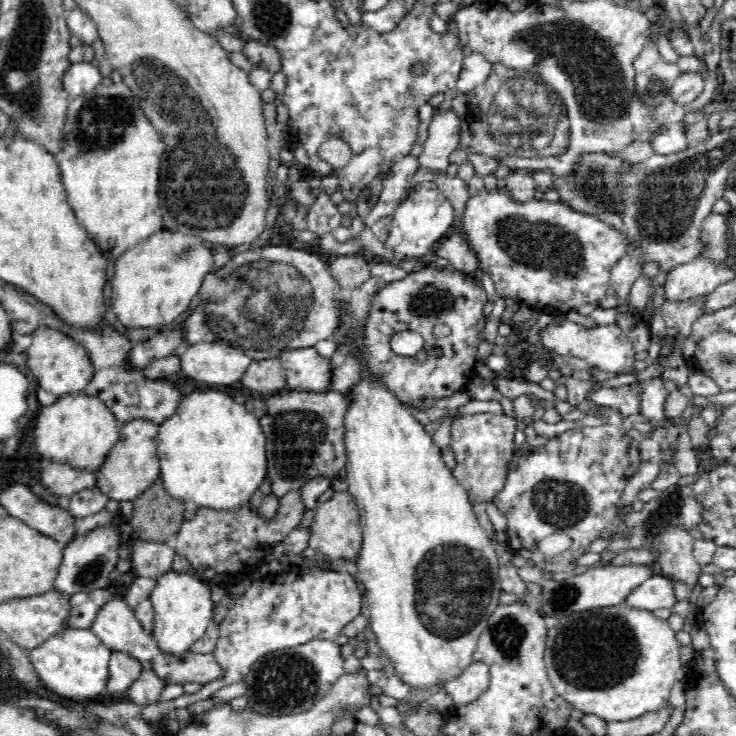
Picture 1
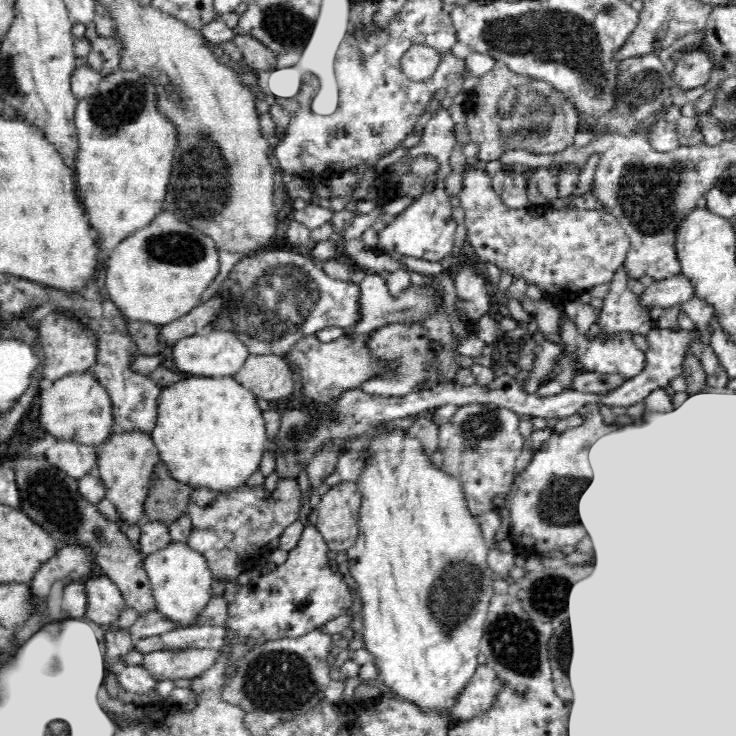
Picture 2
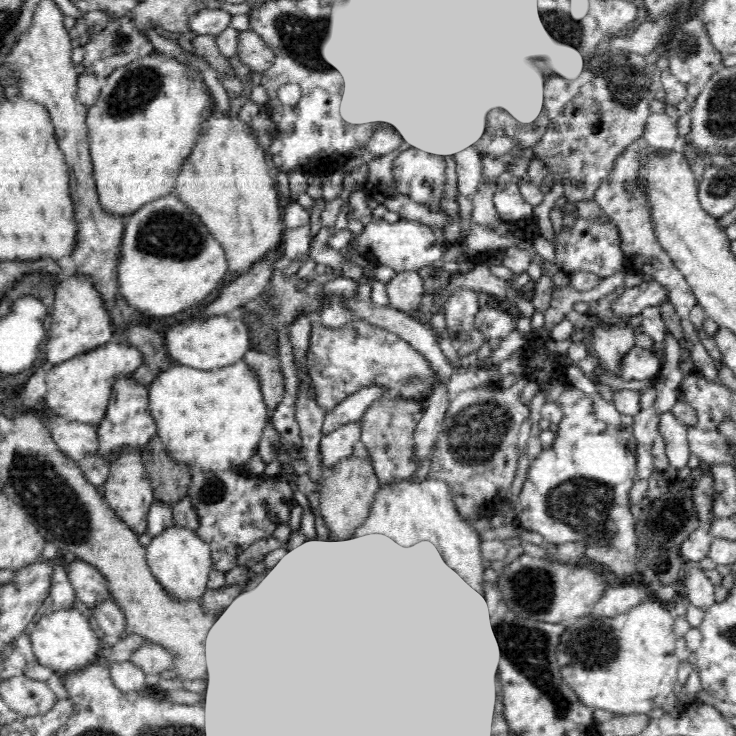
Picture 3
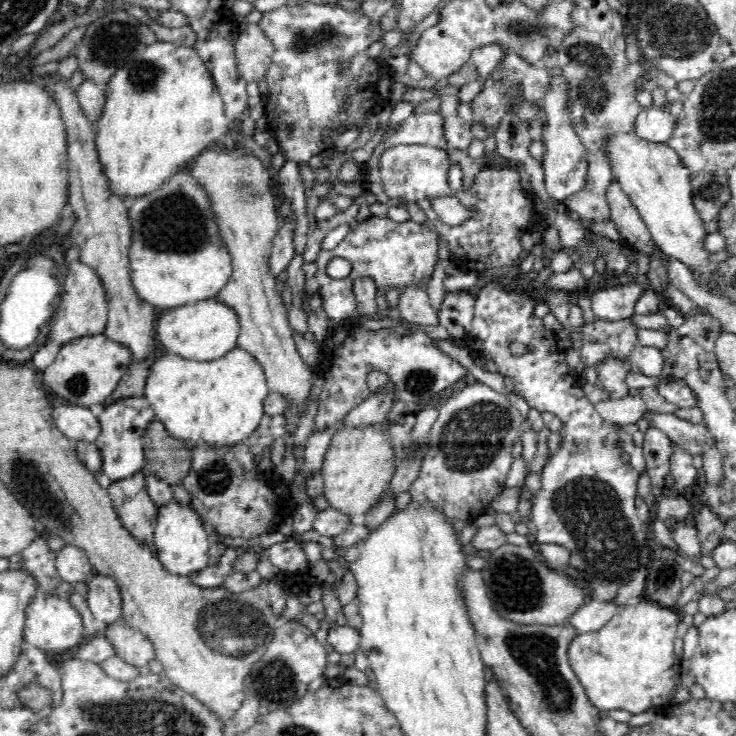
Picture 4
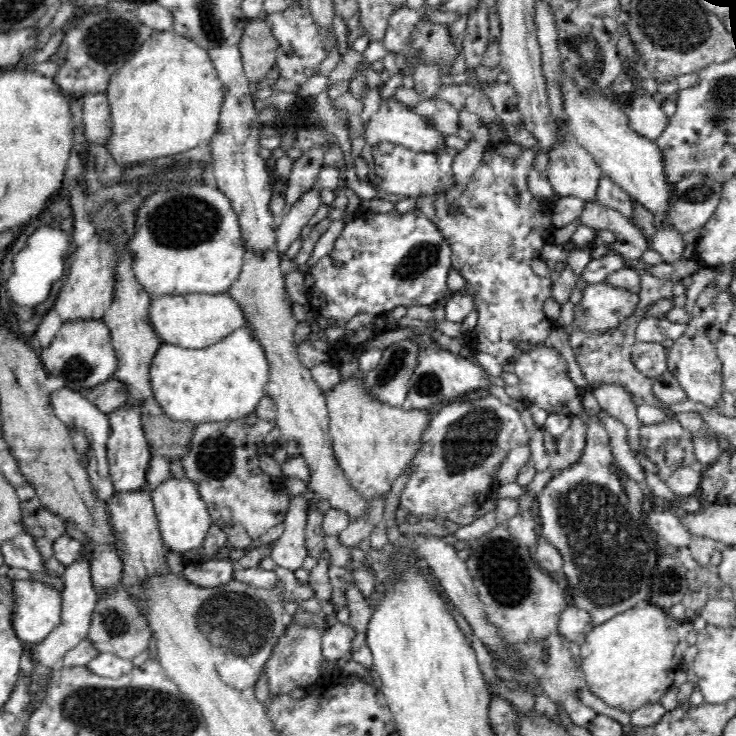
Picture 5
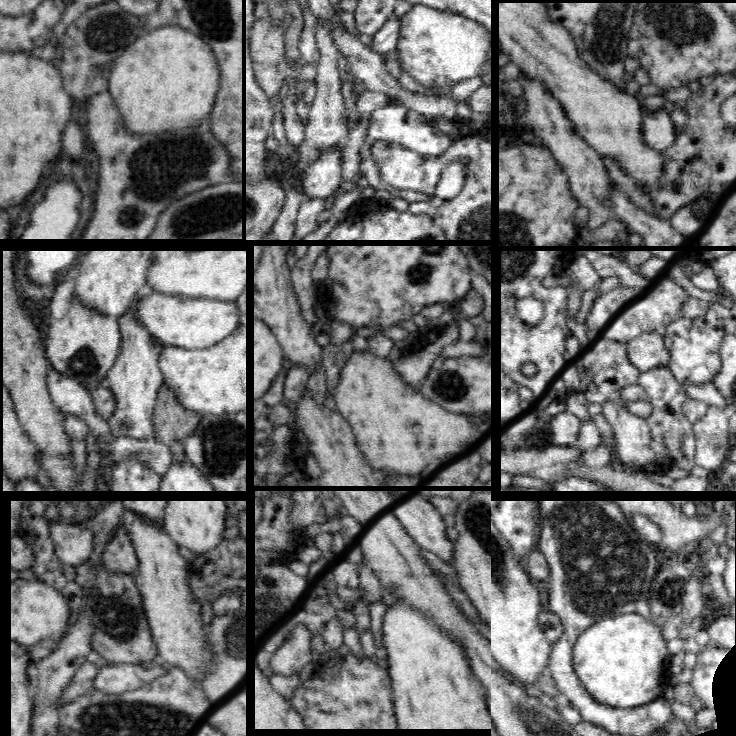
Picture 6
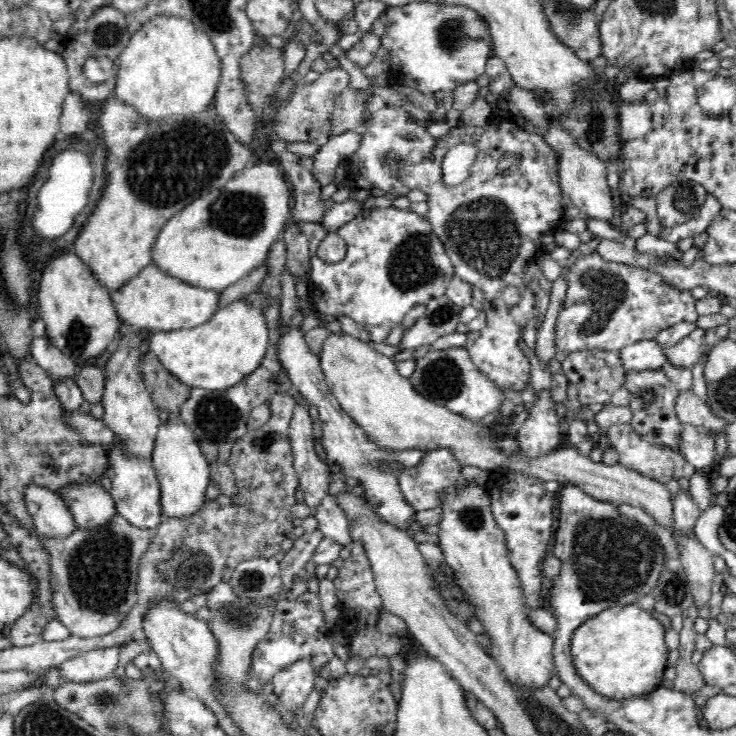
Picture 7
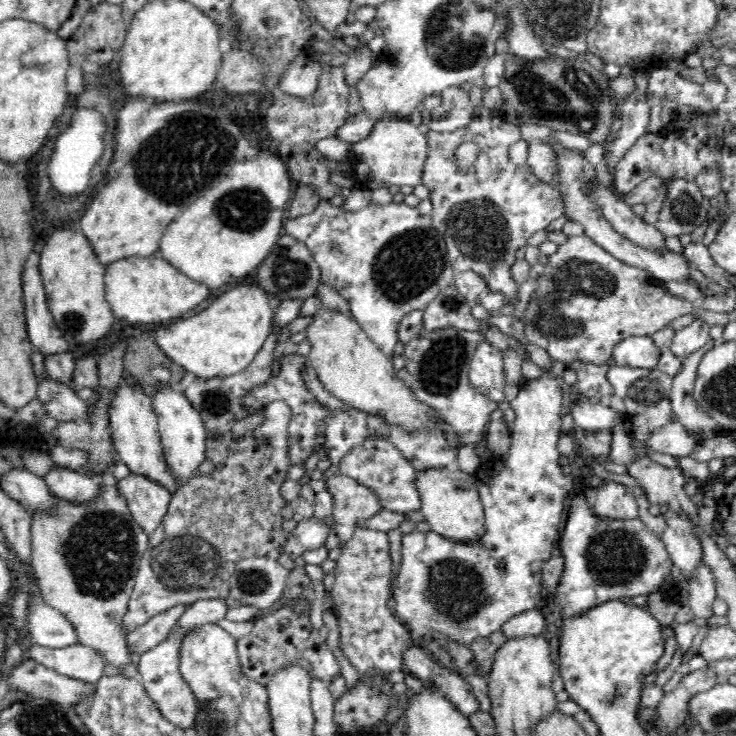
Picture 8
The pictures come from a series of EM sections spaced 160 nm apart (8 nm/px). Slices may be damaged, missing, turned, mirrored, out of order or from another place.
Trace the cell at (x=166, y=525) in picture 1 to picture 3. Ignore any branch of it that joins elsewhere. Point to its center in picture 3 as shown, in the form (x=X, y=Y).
(x=169, y=477)

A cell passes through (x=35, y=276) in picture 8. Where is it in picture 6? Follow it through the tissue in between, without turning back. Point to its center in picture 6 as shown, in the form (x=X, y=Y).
(x=69, y=394)

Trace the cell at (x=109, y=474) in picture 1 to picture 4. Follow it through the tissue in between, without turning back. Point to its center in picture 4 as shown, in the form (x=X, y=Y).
(x=136, y=511)

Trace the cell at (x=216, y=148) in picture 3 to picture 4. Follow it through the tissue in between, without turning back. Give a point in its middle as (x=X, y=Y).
(x=249, y=224)

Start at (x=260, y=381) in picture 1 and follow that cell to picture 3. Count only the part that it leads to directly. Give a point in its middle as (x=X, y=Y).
(x=270, y=370)

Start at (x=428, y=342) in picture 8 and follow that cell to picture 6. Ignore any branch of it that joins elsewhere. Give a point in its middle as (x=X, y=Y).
(x=481, y=385)

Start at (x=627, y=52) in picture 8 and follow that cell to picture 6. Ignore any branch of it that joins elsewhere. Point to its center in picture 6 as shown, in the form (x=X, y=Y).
(x=678, y=35)

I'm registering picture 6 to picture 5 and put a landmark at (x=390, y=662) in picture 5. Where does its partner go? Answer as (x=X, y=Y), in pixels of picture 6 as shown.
(x=390, y=646)

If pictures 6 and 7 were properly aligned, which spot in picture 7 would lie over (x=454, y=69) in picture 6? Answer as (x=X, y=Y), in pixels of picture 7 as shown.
(x=448, y=70)

